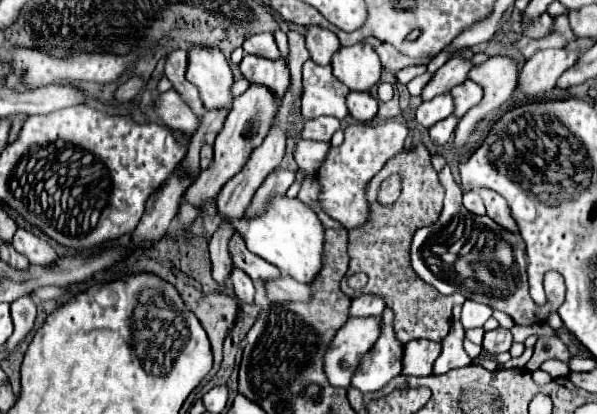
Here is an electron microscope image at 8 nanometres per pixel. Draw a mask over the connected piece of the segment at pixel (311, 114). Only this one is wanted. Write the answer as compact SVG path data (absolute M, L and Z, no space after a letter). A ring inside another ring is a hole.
M307 60L303 64L303 118L313 120L319 116L335 116L339 120L343 120L349 112L347 112L347 98L349 90L347 86L343 86L331 72L331 66L319 66L313 60Z

